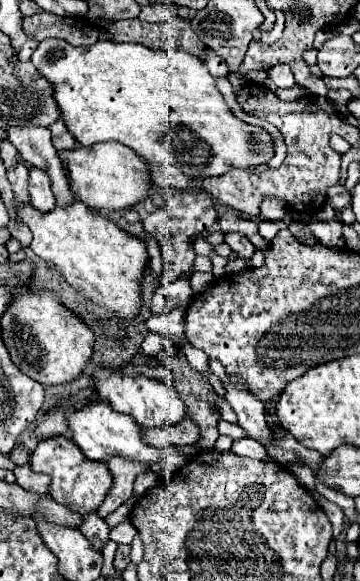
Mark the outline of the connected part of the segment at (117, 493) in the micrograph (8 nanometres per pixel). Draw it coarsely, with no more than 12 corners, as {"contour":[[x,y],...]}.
{"contour":[[111,457],[113,487],[97,509],[105,519],[131,497],[137,475],[151,471],[141,461]]}

